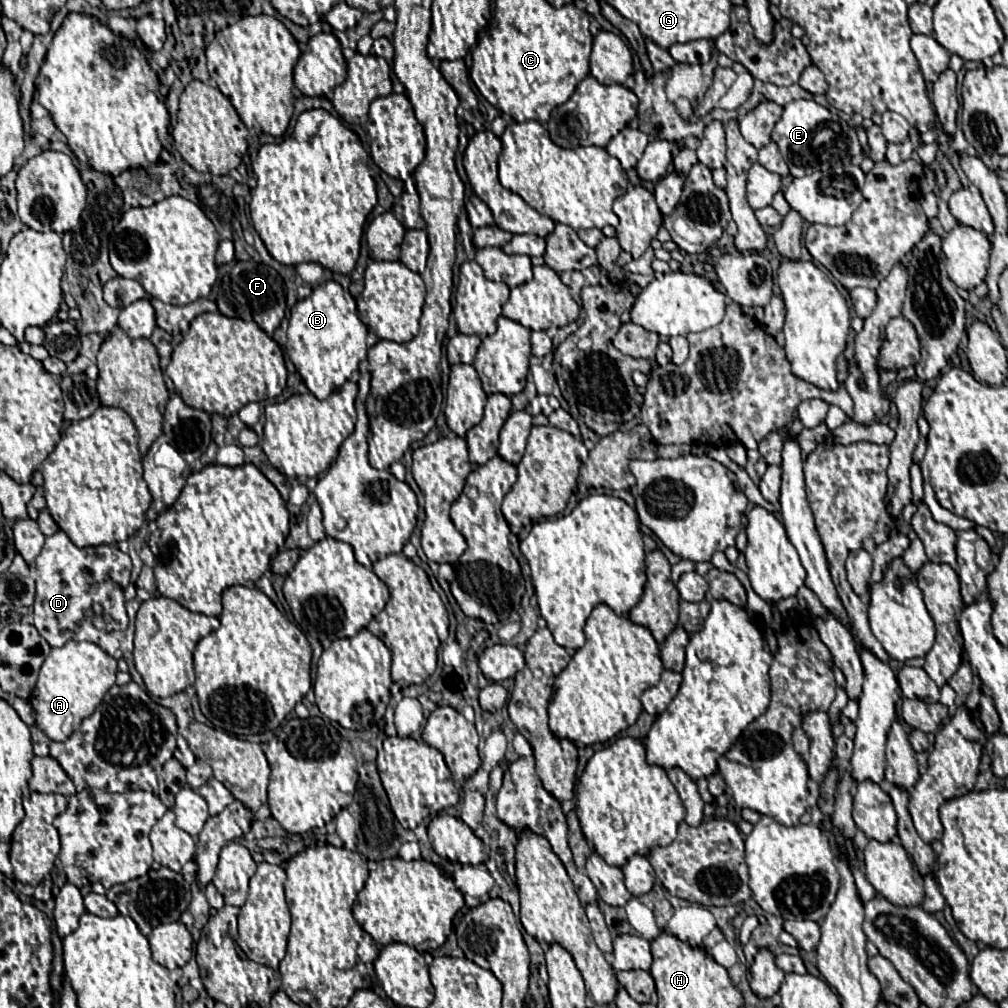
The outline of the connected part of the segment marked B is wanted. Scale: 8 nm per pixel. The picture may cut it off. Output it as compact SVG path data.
M336 281L318 285L312 295L292 307L289 318L285 351L302 381L316 399L326 399L334 389L342 387L360 363L368 359L366 351L366 325L358 317L356 303Z

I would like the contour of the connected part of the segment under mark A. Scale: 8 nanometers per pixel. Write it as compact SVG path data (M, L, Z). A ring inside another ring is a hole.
M70 641L64 647L52 649L40 669L38 683L30 695L36 727L42 729L52 741L66 741L74 731L78 731L82 719L94 713L114 681L116 659L112 659L98 645L88 641Z

